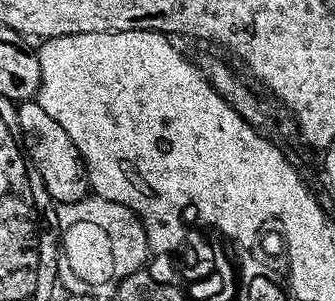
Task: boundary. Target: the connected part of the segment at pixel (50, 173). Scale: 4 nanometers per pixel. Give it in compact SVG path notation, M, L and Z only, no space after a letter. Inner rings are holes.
M36 101L22 102L17 107L17 130L32 170L43 181L54 204L74 203L90 194L89 177L83 170L77 146L71 137L67 137L67 129L63 129L55 117L48 115L47 109L40 107Z

